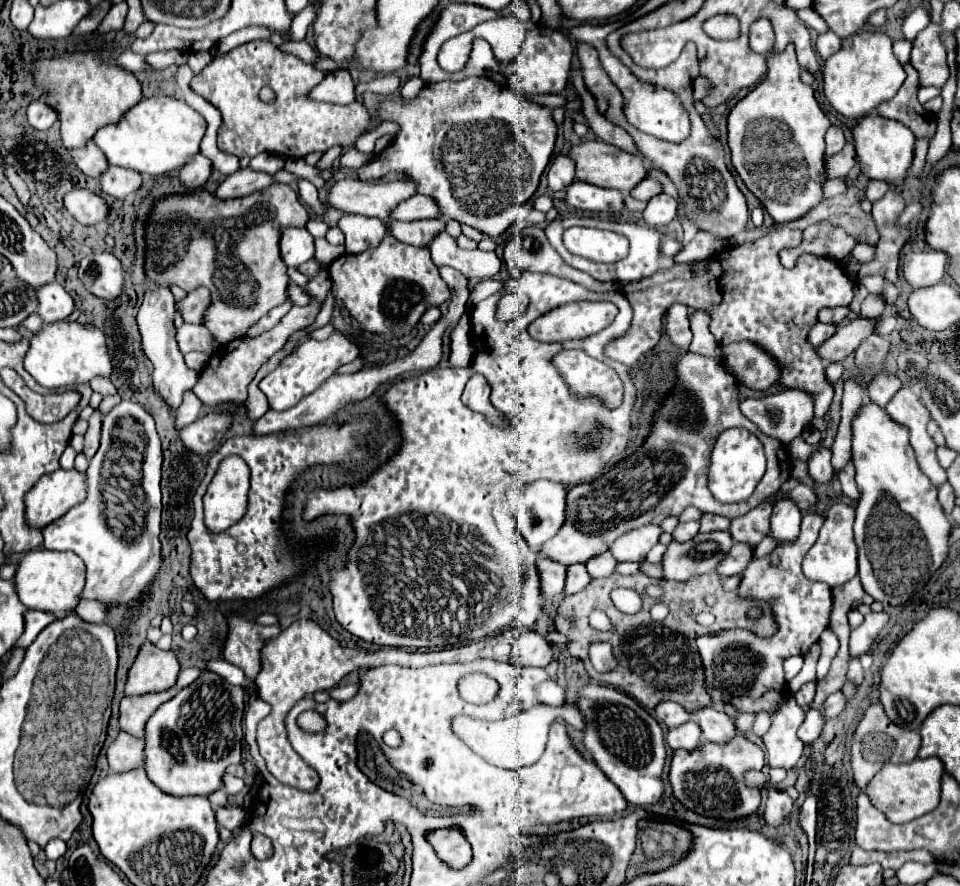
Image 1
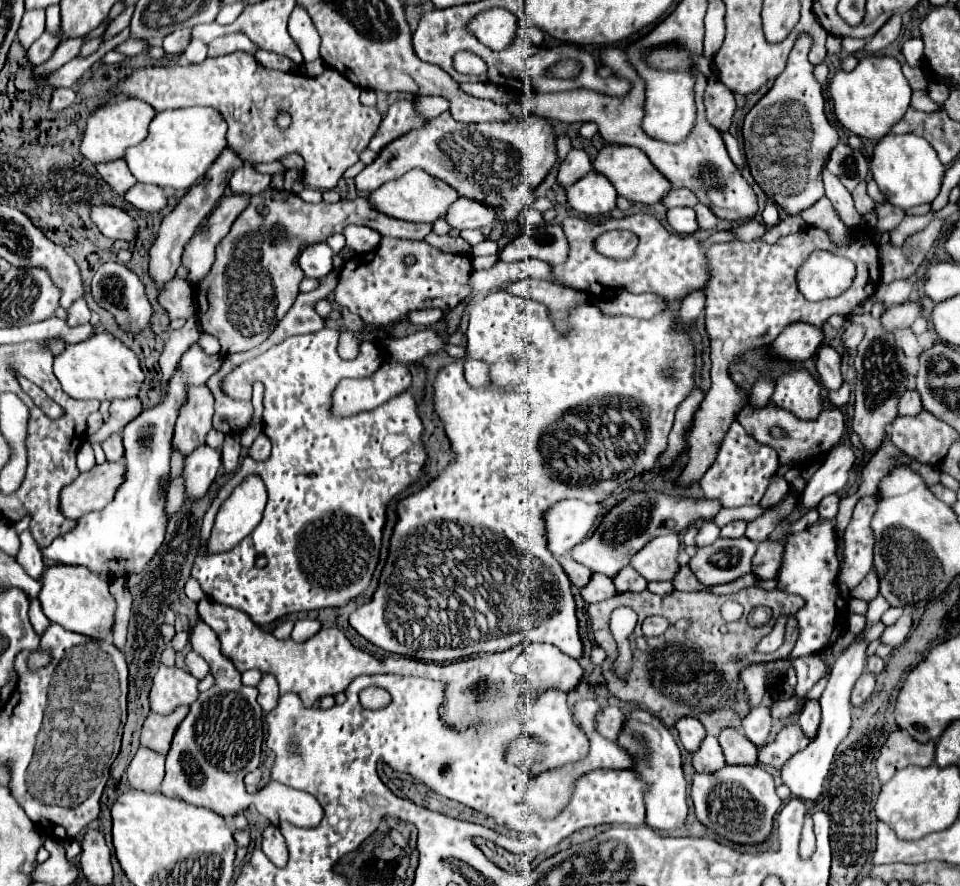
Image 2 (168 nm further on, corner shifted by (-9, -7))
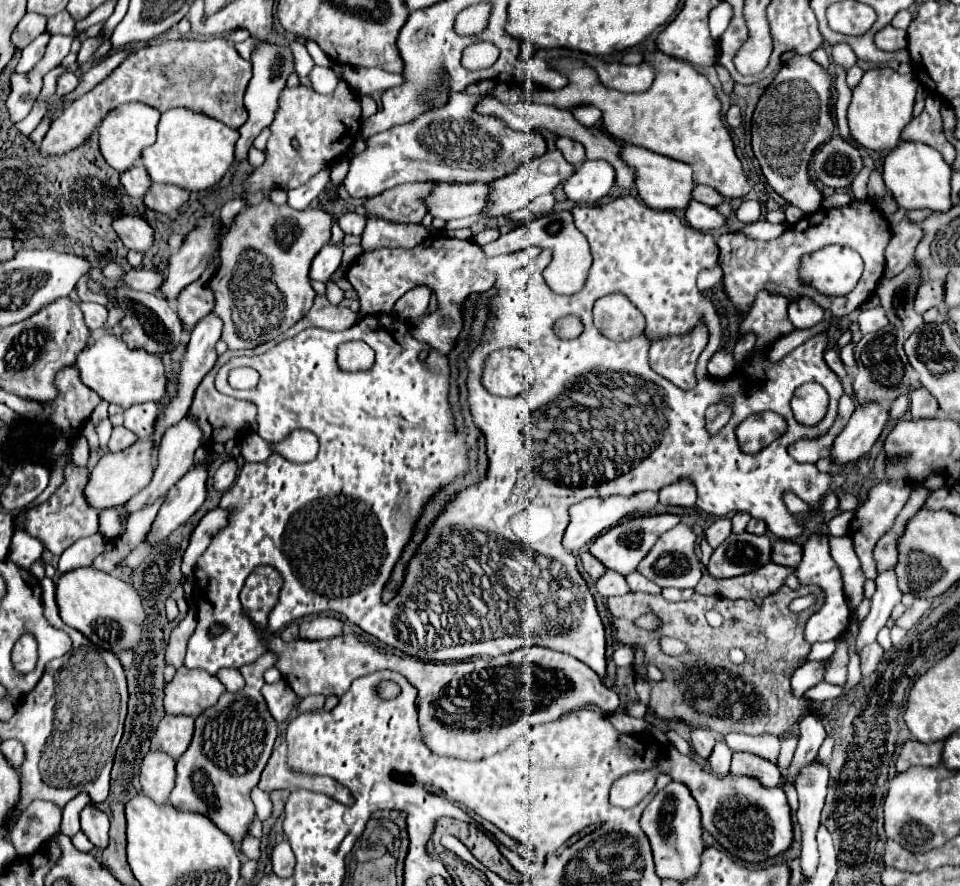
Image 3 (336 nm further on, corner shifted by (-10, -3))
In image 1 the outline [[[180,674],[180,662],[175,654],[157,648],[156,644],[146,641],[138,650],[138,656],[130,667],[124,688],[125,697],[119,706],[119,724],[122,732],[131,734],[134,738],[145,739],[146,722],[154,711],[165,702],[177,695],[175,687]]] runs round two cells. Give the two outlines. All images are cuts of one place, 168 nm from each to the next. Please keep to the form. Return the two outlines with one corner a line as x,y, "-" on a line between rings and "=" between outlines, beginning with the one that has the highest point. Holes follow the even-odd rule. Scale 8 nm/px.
146,641
138,650
138,656
130,667
124,688
127,696
142,696
164,692
175,687
180,674
180,662
175,654
157,648
=
176,688
164,692
144,694
142,696
125,696
119,706
119,724
122,732
134,738
145,739
146,722
154,711
177,695

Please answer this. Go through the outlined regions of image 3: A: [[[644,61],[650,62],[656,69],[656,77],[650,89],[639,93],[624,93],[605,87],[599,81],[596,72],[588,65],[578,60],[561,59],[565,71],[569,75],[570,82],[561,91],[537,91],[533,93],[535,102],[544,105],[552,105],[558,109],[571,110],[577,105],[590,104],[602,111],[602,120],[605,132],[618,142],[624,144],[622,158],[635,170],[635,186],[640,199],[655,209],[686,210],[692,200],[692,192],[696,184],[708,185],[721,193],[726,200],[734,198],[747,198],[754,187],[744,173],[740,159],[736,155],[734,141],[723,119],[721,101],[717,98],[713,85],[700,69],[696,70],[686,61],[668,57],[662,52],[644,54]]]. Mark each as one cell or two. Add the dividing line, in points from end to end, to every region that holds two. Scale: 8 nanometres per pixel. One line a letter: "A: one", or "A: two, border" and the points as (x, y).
A: two, border (624, 144), (635, 144), (685, 161), (692, 170), (695, 184)

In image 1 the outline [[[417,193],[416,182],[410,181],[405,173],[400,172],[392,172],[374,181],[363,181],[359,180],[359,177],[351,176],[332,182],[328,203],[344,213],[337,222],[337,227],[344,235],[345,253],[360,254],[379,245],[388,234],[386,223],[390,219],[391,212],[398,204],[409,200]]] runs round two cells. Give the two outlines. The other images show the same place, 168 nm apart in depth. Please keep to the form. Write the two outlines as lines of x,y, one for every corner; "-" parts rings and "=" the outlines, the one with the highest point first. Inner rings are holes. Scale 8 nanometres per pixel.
392,172
386,177
376,178
374,181
363,181
359,180
359,177
351,176
332,182
328,203
345,214
380,218
380,220
387,222
391,212
398,204
409,200
417,193
416,182
410,181
405,173
=
344,213
337,227
344,235
345,253
360,254
379,245
388,234
386,223
380,218

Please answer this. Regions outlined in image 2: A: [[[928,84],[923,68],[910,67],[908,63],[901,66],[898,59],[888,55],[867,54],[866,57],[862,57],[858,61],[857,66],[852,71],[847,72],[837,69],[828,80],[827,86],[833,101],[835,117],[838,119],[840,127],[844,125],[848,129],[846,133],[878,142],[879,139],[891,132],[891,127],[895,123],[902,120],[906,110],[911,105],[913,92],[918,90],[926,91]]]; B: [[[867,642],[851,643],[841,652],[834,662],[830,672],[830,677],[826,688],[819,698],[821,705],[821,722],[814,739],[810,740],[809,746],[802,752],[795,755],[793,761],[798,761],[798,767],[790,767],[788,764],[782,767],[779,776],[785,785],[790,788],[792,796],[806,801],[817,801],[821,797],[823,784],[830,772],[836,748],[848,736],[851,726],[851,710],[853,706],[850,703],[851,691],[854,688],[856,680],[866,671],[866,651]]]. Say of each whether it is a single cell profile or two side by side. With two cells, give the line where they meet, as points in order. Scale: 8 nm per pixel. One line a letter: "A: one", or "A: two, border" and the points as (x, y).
A: two, border (901, 66), (902, 74), (913, 91)
B: one

